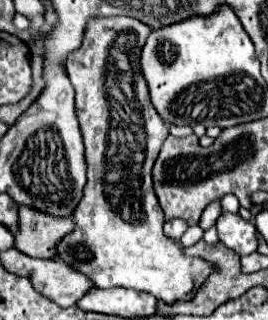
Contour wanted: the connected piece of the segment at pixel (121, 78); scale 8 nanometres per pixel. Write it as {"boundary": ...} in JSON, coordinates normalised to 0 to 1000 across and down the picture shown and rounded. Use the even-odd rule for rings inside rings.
{"boundary":[[[496,53],[340,59],[317,91],[310,141],[295,159],[265,166],[265,184],[250,184],[250,228],[280,278],[280,353],[317,447],[325,572],[310,584],[302,628],[265,666],[280,716],[220,753],[205,803],[280,847],[325,859],[347,897],[481,897],[563,916],[616,947],[646,947],[660,934],[713,934],[795,834],[757,809],[690,803],[675,759],[653,759],[608,734],[616,691],[593,628],[578,622],[563,522],[586,497],[608,434],[631,422],[631,397],[593,372],[593,359],[578,359],[549,266],[534,259],[534,234],[519,222],[519,159],[534,147],[534,122],[549,122],[556,103],[563,84]]]}

